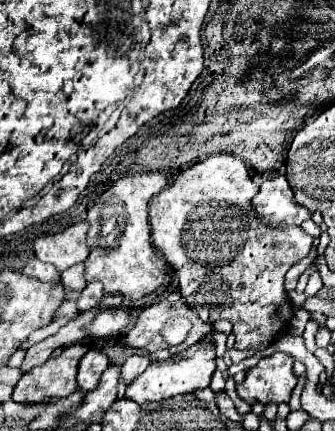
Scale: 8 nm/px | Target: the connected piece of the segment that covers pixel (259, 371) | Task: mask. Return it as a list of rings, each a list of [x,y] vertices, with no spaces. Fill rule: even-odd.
[[[275,351],[263,357],[255,367],[247,369],[245,381],[237,385],[237,395],[249,405],[259,403],[287,403],[297,377],[293,375],[293,357]]]

